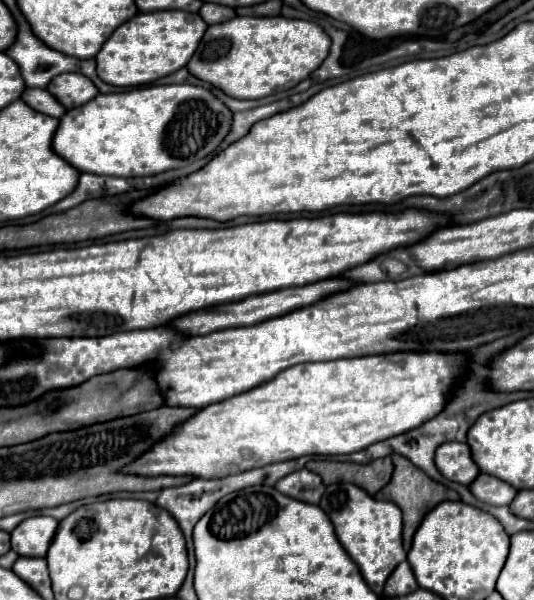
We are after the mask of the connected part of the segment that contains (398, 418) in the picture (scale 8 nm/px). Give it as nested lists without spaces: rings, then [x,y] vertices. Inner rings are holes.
[[[425,352],[425,354],[383,354],[383,356],[365,356],[365,358],[343,358],[343,360],[335,360],[335,362],[315,362],[315,364],[299,364],[293,366],[291,370],[283,370],[283,374],[275,376],[271,382],[263,382],[263,386],[257,386],[255,390],[247,390],[247,394],[237,394],[235,398],[223,400],[223,402],[215,402],[213,406],[205,406],[201,408],[195,418],[189,418],[183,426],[179,426],[179,430],[175,430],[175,434],[171,434],[171,438],[163,438],[163,442],[159,442],[159,446],[151,446],[151,450],[147,450],[147,454],[141,454],[135,462],[131,462],[131,466],[127,466],[129,474],[139,474],[139,476],[193,476],[193,478],[225,478],[231,474],[239,474],[251,468],[261,468],[267,464],[275,464],[275,462],[285,462],[285,460],[293,460],[299,456],[309,456],[309,454],[325,454],[325,452],[359,452],[379,440],[387,440],[395,434],[403,434],[405,430],[413,430],[417,426],[421,426],[423,422],[427,422],[429,418],[433,418],[435,414],[439,414],[447,402],[447,396],[451,392],[451,386],[455,384],[457,376],[463,372],[465,368],[465,356],[463,354],[433,354],[433,352]]]

